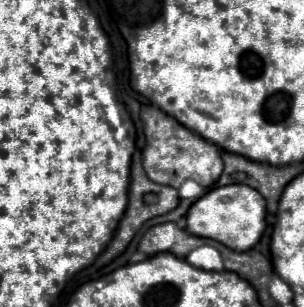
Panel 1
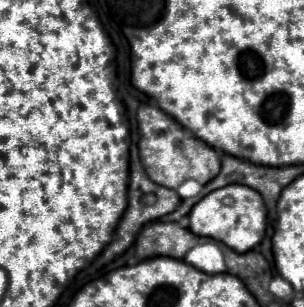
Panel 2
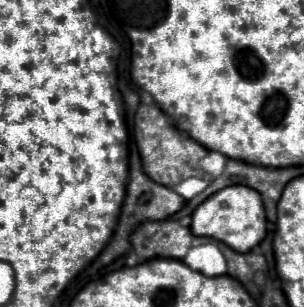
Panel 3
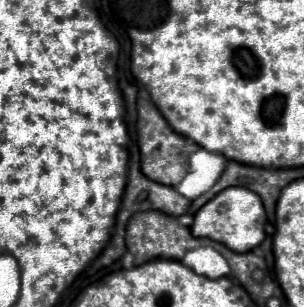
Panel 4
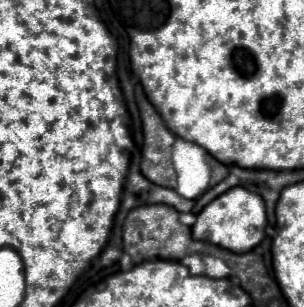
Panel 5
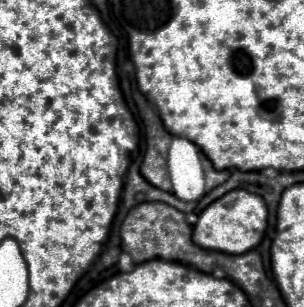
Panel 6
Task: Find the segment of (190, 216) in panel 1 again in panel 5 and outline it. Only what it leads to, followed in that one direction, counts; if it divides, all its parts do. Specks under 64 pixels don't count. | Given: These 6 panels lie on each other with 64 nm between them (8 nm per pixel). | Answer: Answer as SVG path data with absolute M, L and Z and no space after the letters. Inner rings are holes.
M242 186L230 188L224 194L220 194L218 198L214 198L196 218L196 224L192 226L192 236L196 240L206 240L212 242L220 248L226 248L230 252L250 252L254 246L258 246L264 238L264 224L266 224L266 208L264 208L264 200L254 194L248 192Z

